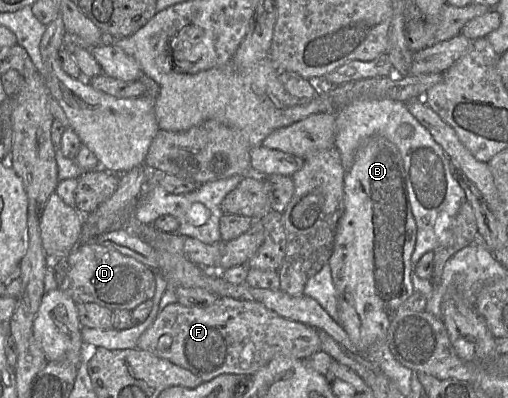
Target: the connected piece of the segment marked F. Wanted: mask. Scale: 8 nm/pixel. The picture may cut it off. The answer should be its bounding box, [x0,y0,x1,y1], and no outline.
[136,297,321,382]

